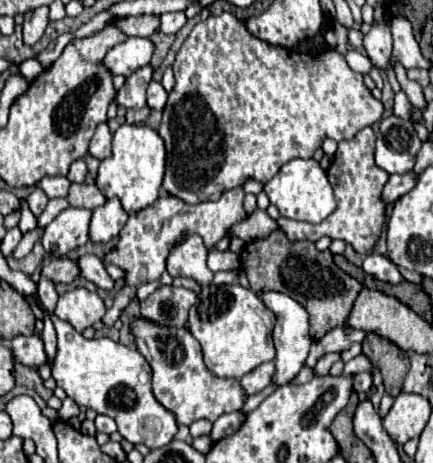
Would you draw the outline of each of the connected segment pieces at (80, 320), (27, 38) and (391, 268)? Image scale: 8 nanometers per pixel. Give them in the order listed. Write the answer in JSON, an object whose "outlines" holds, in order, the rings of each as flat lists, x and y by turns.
{"outlines":[[[77,287,59,297,55,315,71,323,73,329,81,333,95,321,101,321,101,317,105,315,105,305,97,293,91,293,85,287]],[[43,5,43,7,27,13,25,21,23,21,23,43,35,45,41,39,47,23,49,23,49,7]],[[369,253,363,261,363,271,373,275,379,281,387,281,387,283,403,283,403,275,399,273,397,265,393,265,385,255,379,253]]]}

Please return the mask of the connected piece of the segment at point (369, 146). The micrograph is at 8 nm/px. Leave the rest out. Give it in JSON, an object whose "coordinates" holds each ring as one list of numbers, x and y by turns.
{"coordinates":[[371,127,361,129,353,139,341,141,337,153,333,157,333,163,327,171,329,181,335,191,335,201,337,201,335,213,317,225,281,217,277,221,279,229,285,231,291,241,297,241,297,239,317,241,323,235,329,235,331,239,347,241,349,245,355,247,357,253,373,251,373,247,381,235,383,223,385,223,385,203,381,201,381,191,389,179,389,175,375,165,373,153,375,153,375,133]]}

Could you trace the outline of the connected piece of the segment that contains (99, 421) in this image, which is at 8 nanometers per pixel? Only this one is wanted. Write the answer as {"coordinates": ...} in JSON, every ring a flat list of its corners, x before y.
{"coordinates":[[97,415,95,425,97,425,97,431,103,431,103,433,107,433,107,435,111,435,113,431,117,431,115,421,113,421,111,417,107,417,107,415]]}

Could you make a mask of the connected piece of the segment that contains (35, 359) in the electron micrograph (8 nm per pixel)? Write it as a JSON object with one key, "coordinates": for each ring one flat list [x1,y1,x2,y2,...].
{"coordinates":[[35,333,31,337,17,335,11,343,13,349,13,359,21,365,27,367,39,367,45,363,45,349,43,349,43,339]]}

